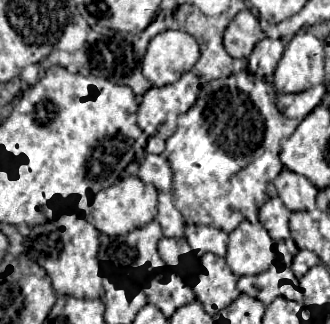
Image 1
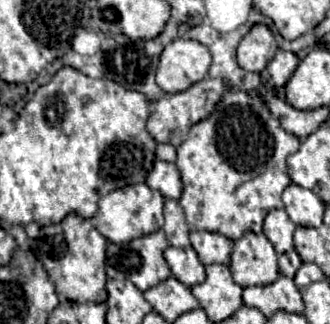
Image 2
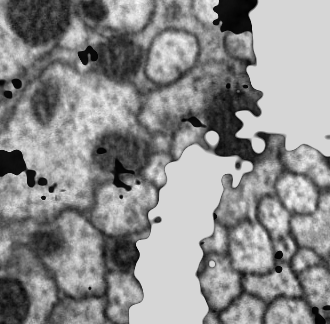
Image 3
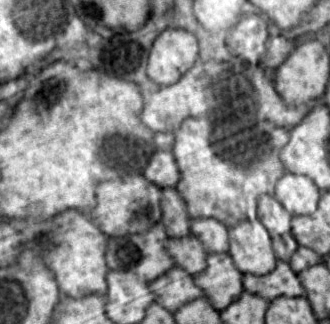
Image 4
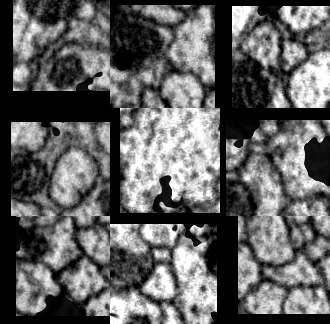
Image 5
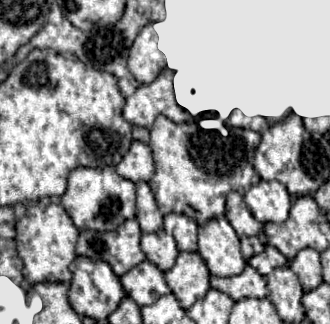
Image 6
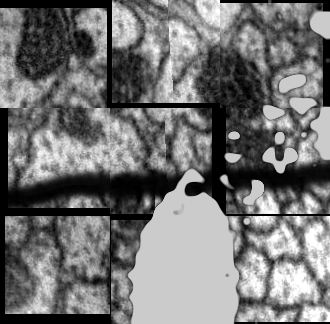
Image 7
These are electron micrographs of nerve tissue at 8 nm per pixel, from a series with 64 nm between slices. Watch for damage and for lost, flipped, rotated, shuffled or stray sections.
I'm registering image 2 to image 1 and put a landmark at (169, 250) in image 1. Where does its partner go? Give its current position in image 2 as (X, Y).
(173, 258)

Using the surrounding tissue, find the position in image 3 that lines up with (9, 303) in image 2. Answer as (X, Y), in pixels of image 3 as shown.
(8, 302)

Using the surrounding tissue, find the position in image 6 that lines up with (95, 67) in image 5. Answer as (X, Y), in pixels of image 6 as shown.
(60, 75)

